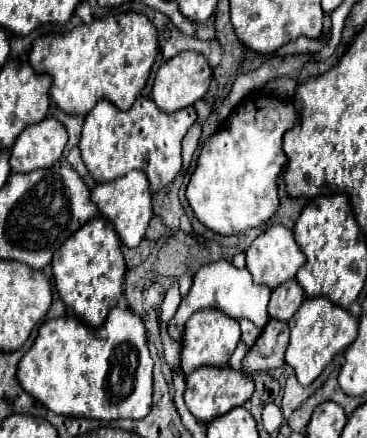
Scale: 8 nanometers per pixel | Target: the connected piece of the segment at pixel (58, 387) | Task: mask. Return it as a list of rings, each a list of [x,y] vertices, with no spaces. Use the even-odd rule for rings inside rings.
[[[112,308],[104,326],[100,328],[100,334],[82,324],[76,316],[48,320],[38,328],[32,348],[20,360],[18,380],[30,396],[56,414],[96,420],[140,420],[150,412],[152,406],[152,358],[148,352],[144,322],[130,308]]]

